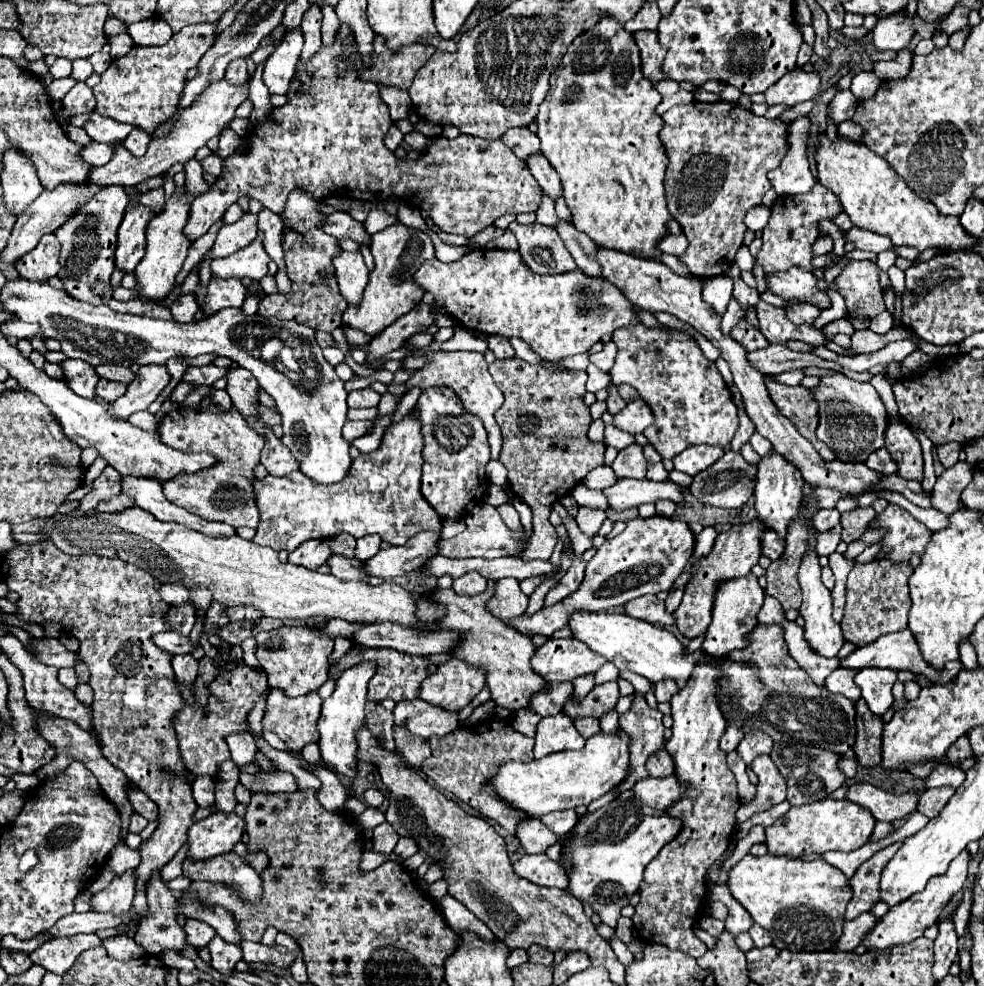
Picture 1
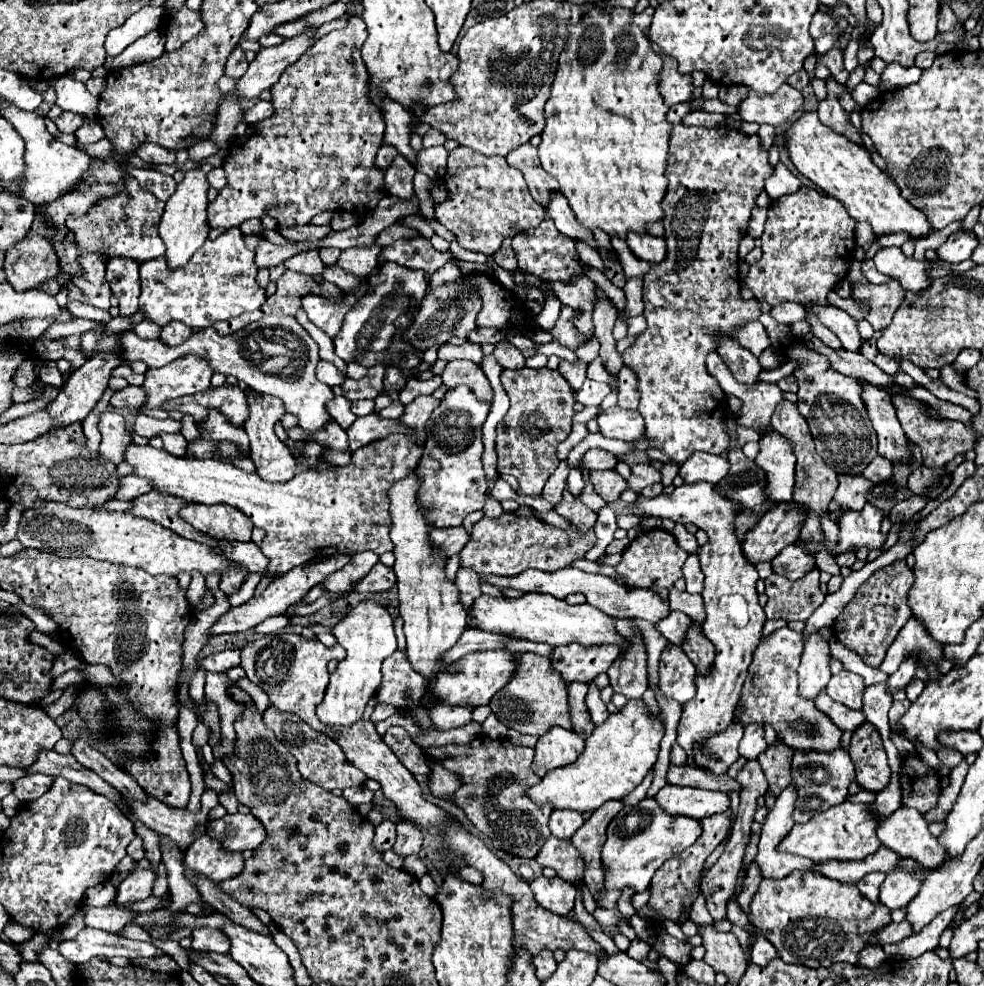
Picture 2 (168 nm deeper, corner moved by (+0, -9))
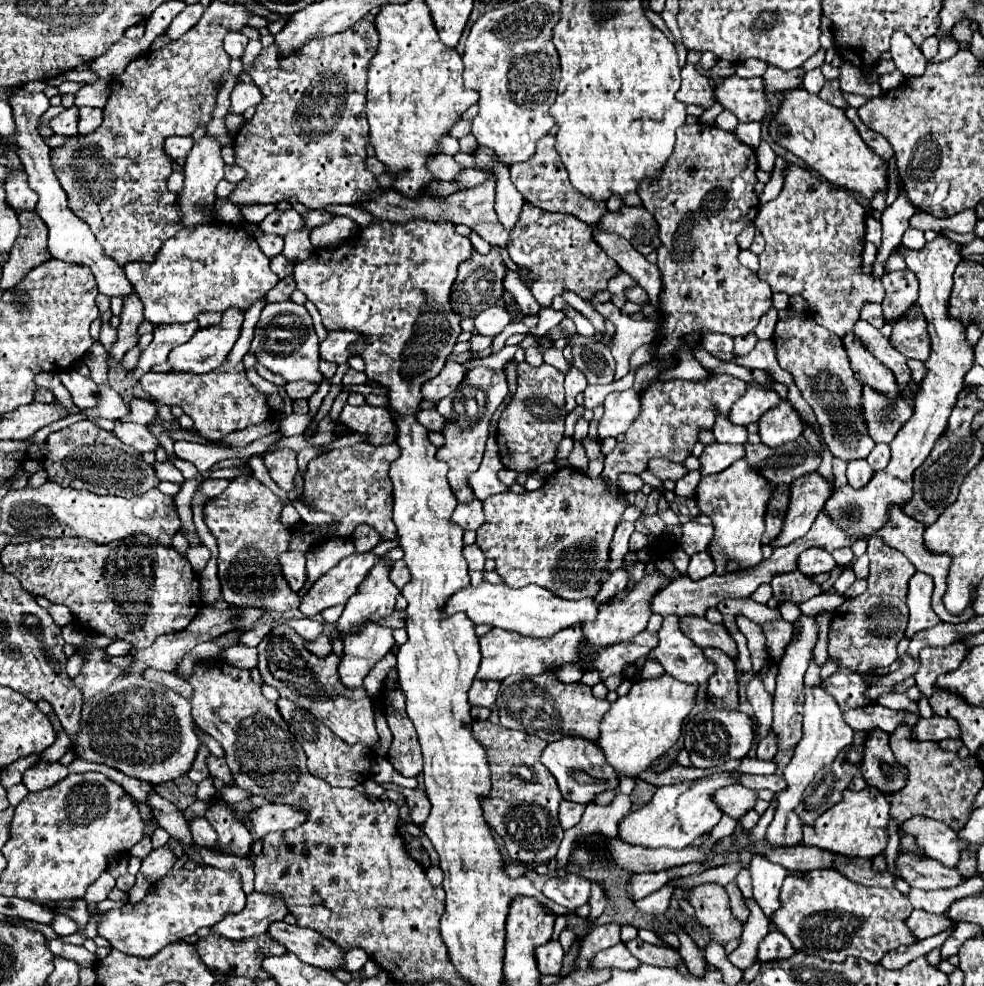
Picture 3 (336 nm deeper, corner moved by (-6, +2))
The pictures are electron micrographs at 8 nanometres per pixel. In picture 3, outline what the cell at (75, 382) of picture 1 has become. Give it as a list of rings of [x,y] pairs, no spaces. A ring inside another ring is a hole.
[[[115,422],[115,432],[113,432],[121,442],[133,446],[139,452],[155,452],[161,442],[149,432],[147,426],[133,424],[133,422]]]

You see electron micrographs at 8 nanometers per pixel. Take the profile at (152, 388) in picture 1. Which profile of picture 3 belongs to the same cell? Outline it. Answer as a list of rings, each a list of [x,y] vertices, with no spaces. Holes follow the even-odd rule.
[[[225,310],[219,324],[205,328],[205,330],[197,330],[195,336],[187,344],[177,346],[169,354],[169,362],[173,366],[173,372],[193,372],[193,374],[201,376],[201,374],[211,372],[213,368],[221,366],[227,360],[227,354],[231,352],[233,344],[239,338],[239,332],[243,326],[243,314],[245,314],[245,310]]]

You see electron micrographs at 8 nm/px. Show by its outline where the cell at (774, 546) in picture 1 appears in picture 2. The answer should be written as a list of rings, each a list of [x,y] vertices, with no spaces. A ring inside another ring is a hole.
[[[787,545],[779,555],[773,557],[771,561],[771,567],[773,567],[773,573],[777,575],[783,575],[791,581],[803,577],[803,573],[807,573],[811,569],[811,565],[815,565],[815,559],[805,553],[799,545]]]

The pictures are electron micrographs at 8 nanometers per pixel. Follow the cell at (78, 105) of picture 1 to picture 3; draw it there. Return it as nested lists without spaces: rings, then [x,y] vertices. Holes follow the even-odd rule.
[[[71,106],[71,108],[65,108],[59,116],[55,116],[51,122],[49,122],[49,128],[53,130],[53,134],[59,134],[59,136],[75,136],[77,134],[77,106]]]

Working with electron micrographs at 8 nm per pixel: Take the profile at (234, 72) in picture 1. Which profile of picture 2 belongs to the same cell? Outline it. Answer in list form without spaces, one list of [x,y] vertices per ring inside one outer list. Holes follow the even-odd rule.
[[[235,47],[235,49],[233,49],[233,53],[231,53],[231,55],[229,55],[229,59],[227,59],[225,75],[237,81],[245,71],[247,71],[247,59],[245,59],[245,55],[243,55],[243,49]]]

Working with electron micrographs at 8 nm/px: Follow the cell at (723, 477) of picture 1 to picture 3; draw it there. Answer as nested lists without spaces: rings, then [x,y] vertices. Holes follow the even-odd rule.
[[[805,438],[785,442],[785,446],[745,444],[745,460],[755,466],[771,484],[791,484],[795,478],[805,476],[819,468],[821,456],[813,454]]]

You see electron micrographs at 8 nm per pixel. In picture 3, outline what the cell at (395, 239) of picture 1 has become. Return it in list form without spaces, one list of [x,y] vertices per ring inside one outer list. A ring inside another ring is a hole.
[[[329,332],[327,338],[319,344],[319,356],[321,360],[333,362],[333,364],[343,364],[347,362],[349,356],[361,354],[365,348],[365,338],[361,334],[353,332]]]

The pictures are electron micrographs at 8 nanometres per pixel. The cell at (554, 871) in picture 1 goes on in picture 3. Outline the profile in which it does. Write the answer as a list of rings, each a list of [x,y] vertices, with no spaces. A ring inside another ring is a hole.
[[[567,874],[565,878],[551,878],[543,886],[543,894],[549,900],[553,900],[559,906],[573,912],[579,906],[589,902],[591,882],[583,880],[581,876],[575,876],[575,874]]]

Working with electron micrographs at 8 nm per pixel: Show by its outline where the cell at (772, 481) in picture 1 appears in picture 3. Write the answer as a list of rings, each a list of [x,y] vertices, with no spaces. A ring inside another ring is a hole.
[[[781,400],[773,410],[767,410],[763,418],[759,418],[759,436],[767,446],[779,446],[787,440],[797,440],[803,432],[803,422],[795,408]]]

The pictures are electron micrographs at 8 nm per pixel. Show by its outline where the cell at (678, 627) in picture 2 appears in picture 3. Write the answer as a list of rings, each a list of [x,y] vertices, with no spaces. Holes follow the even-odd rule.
[[[683,616],[679,624],[683,634],[689,636],[699,648],[719,648],[729,658],[737,654],[735,640],[727,634],[727,630],[721,624],[711,624],[709,620],[697,616]]]

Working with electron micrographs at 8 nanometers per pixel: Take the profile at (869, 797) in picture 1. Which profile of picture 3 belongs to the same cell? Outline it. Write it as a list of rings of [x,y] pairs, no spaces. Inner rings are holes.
[[[915,816],[909,822],[905,822],[903,830],[917,838],[917,844],[925,848],[929,858],[939,860],[949,868],[957,868],[957,858],[961,858],[965,842],[957,842],[955,830],[951,830],[943,822],[929,820],[923,816]]]

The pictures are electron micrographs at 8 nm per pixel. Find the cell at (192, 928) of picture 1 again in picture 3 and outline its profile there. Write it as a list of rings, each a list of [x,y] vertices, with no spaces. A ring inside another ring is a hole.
[[[253,890],[247,896],[247,906],[239,914],[227,914],[211,930],[231,940],[243,940],[265,934],[273,922],[283,920],[289,914],[281,894],[261,894]]]

